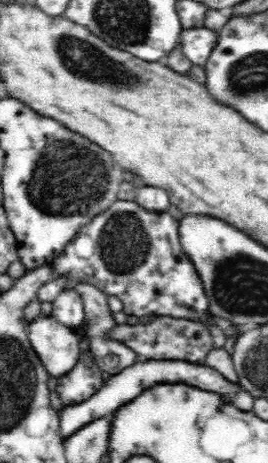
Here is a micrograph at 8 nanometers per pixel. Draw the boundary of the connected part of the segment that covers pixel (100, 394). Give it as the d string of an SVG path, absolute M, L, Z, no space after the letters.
M147 360L144 362L136 362L132 366L128 366L104 381L102 388L98 388L92 396L86 398L82 402L75 405L63 407L59 411L60 432L65 439L72 436L77 430L80 430L85 424L96 420L97 417L111 417L117 408L126 404L128 401L134 400L144 389L149 386L162 384L164 382L183 382L199 389L205 389L221 395L234 394L238 392L238 385L230 383L215 368L209 367L203 362L186 362L183 360Z

